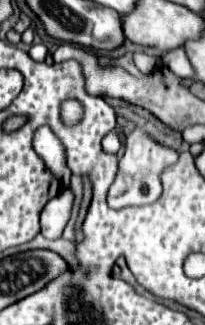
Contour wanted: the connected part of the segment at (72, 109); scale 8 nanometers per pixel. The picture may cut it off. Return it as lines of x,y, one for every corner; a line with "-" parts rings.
64,102
62,106
62,118
66,124
76,124
80,120
82,106
78,102

